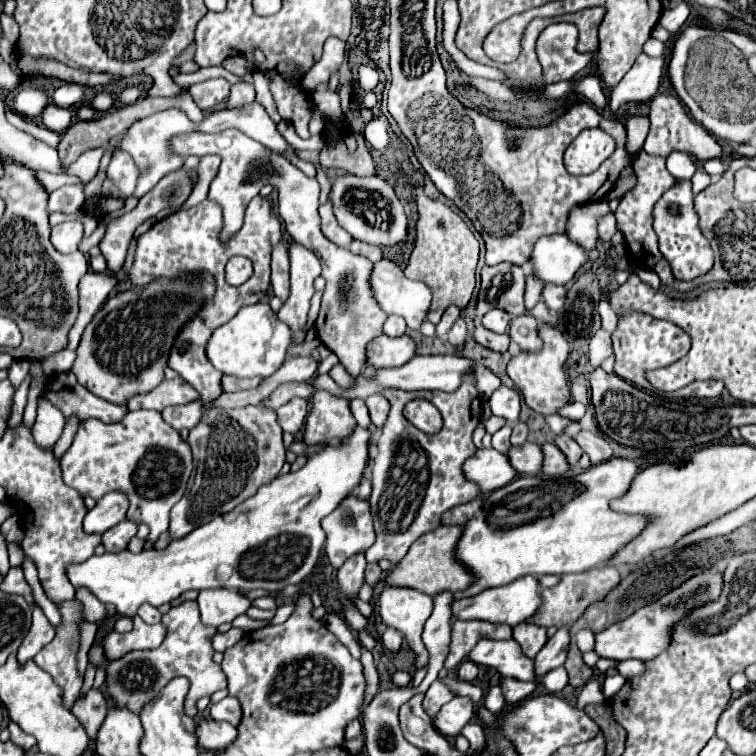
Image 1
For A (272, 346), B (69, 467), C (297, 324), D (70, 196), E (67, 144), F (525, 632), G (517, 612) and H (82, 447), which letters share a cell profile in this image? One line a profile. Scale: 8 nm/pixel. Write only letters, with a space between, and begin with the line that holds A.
A
B H
C
D
E
F
G

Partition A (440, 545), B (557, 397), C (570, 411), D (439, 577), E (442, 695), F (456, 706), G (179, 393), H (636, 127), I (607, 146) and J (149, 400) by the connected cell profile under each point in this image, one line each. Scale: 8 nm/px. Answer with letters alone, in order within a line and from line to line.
A D
B
C
E
F
G J
H
I

